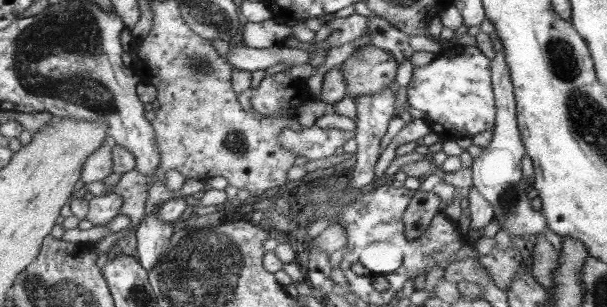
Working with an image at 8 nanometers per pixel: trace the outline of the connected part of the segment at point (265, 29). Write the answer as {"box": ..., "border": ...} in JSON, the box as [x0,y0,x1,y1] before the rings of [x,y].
{"box":[240,18,294,48],"border":[[[273,18],[263,22],[244,23],[240,40],[242,44],[253,48],[269,48],[287,39],[287,36],[294,32],[291,23],[277,23]]]}

